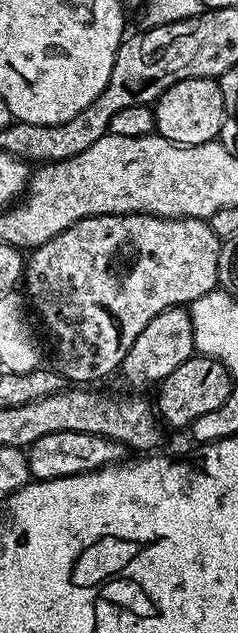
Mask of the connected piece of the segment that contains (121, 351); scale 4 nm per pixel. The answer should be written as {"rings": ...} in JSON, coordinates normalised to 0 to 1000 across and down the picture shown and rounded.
{"rings":[[[450,338],[450,340],[445,340],[445,341],[395,341],[395,343],[391,343],[391,344],[366,344],[366,346],[361,346],[361,348],[328,348],[328,354],[311,354],[311,355],[307,355],[307,357],[298,357],[298,359],[294,359],[294,360],[277,360],[277,362],[273,362],[273,363],[265,363],[265,365],[261,365],[261,367],[256,367],[256,370],[248,370],[248,371],[244,371],[244,373],[227,373],[227,379],[210,379],[210,381],[206,381],[206,382],[197,382],[197,384],[193,384],[193,385],[176,385],[176,387],[172,387],[172,389],[168,389],[168,390],[164,390],[164,392],[155,392],[155,393],[151,393],[151,395],[143,395],[143,397],[130,397],[130,400],[122,400],[122,401],[118,401],[118,403],[113,403],[113,408],[109,408],[109,419],[105,419],[105,422],[101,422],[101,431],[97,431],[97,434],[92,434],[92,453],[97,453],[97,452],[101,452],[101,458],[105,458],[105,460],[101,460],[101,458],[97,458],[97,463],[101,463],[101,464],[105,464],[105,466],[109,466],[109,471],[113,471],[113,464],[109,464],[109,463],[118,463],[118,471],[122,471],[122,472],[118,472],[118,471],[113,471],[113,476],[118,476],[118,477],[122,477],[122,479],[126,479],[126,483],[130,483],[130,477],[126,477],[126,476],[134,476],[134,483],[139,483],[139,487],[143,487],[143,488],[151,488],[151,496],[155,496],[155,499],[160,499],[160,501],[168,501],[168,509],[172,509],[172,512],[176,512],[176,513],[185,513],[185,515],[189,515],[189,518],[193,518],[193,520],[202,520],[202,528],[206,528],[206,531],[210,531],[210,532],[218,532],[218,553],[223,553],[223,556],[227,556],[227,558],[235,558],[235,572],[227,572],[227,578],[231,578],[231,583],[239,583],[239,585],[248,585],[248,586],[252,586],[252,591],[256,591],[256,592],[261,592],[261,596],[265,596],[265,597],[273,597],[273,600],[282,600],[282,602],[286,602],[286,603],[290,603],[290,605],[303,605],[303,607],[403,607],[403,602],[412,602],[412,600],[416,600],[416,597],[437,597],[437,596],[445,596],[445,594],[450,594],[450,591],[475,591],[475,592],[483,592],[483,591],[487,591],[487,589],[492,589],[492,586],[500,586],[500,583],[504,583],[504,577],[508,577],[508,575],[513,575],[513,569],[517,569],[517,567],[521,567],[521,564],[525,564],[525,562],[529,562],[529,556],[546,556],[546,550],[550,550],[550,548],[555,548],[555,545],[559,545],[559,543],[563,543],[563,537],[580,537],[580,524],[597,524],[597,518],[613,518],[613,512],[630,512],[630,506],[647,506],[647,499],[664,499],[664,493],[681,493],[681,491],[685,491],[685,490],[710,490],[710,488],[714,488],[714,487],[718,487],[718,483],[773,483],[773,482],[777,482],[777,480],[803,480],[803,477],[811,477],[811,476],[815,476],[815,474],[832,474],[832,472],[836,472],[836,471],[845,471],[845,469],[849,469],[849,468],[866,468],[866,466],[870,466],[870,464],[878,464],[878,463],[882,463],[882,461],[887,461],[887,460],[891,460],[891,458],[903,458],[903,457],[912,457],[912,452],[916,452],[916,430],[920,430],[920,428],[924,428],[924,390],[929,390],[929,387],[933,387],[933,378],[924,378],[924,376],[920,376],[920,374],[916,374],[916,373],[912,373],[912,371],[908,371],[908,368],[903,368],[903,367],[899,367],[899,360],[895,360],[895,359],[891,359],[891,352],[887,352],[887,349],[874,349],[874,348],[861,348],[861,346],[849,346],[849,344],[668,344],[668,343],[664,343],[664,341],[647,341],[647,340],[643,340],[643,338]]]}

